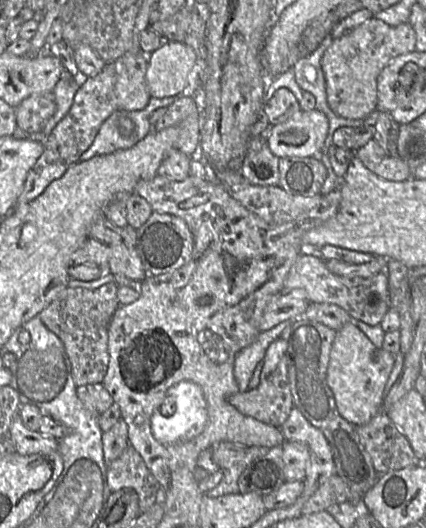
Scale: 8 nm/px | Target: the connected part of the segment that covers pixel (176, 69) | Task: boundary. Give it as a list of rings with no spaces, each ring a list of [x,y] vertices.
[[[164,40],[158,49],[148,54],[146,83],[151,97],[180,95],[196,62],[197,55],[192,47]]]

